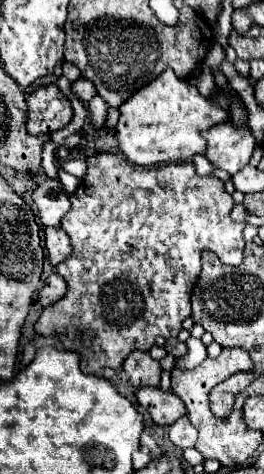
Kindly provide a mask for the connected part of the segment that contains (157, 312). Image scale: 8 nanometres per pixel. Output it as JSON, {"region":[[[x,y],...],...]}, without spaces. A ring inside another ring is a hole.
{"region":[[[97,152],[93,156],[87,156],[87,174],[81,180],[77,192],[71,196],[71,210],[63,216],[63,222],[61,222],[63,230],[71,238],[73,254],[57,266],[57,274],[61,274],[65,278],[69,288],[67,288],[67,294],[61,300],[51,304],[51,308],[47,306],[43,310],[41,318],[35,324],[35,330],[43,336],[59,338],[65,350],[77,352],[81,356],[81,370],[85,374],[101,374],[101,370],[105,366],[111,366],[113,370],[119,370],[123,360],[127,358],[127,354],[131,350],[149,350],[159,336],[175,338],[181,332],[183,320],[191,316],[191,290],[193,290],[193,286],[197,284],[197,278],[199,278],[201,252],[203,250],[213,250],[219,256],[219,260],[227,266],[239,266],[239,262],[243,262],[243,248],[245,248],[243,230],[245,230],[245,224],[239,224],[231,218],[233,204],[235,202],[233,202],[231,194],[225,192],[225,184],[217,176],[199,176],[191,162],[167,164],[167,166],[161,166],[161,168],[137,168],[137,166],[129,164],[123,156],[113,154],[113,152]]]}

